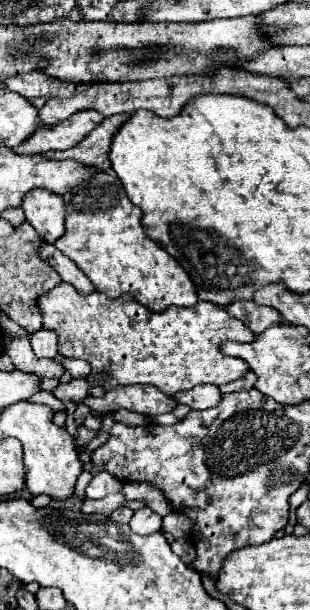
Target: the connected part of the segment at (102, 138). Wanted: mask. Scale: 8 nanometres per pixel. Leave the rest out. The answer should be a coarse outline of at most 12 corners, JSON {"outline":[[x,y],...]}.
{"outline":[[130,113],[106,117],[76,147],[50,159],[76,159],[110,171],[110,143]]}

